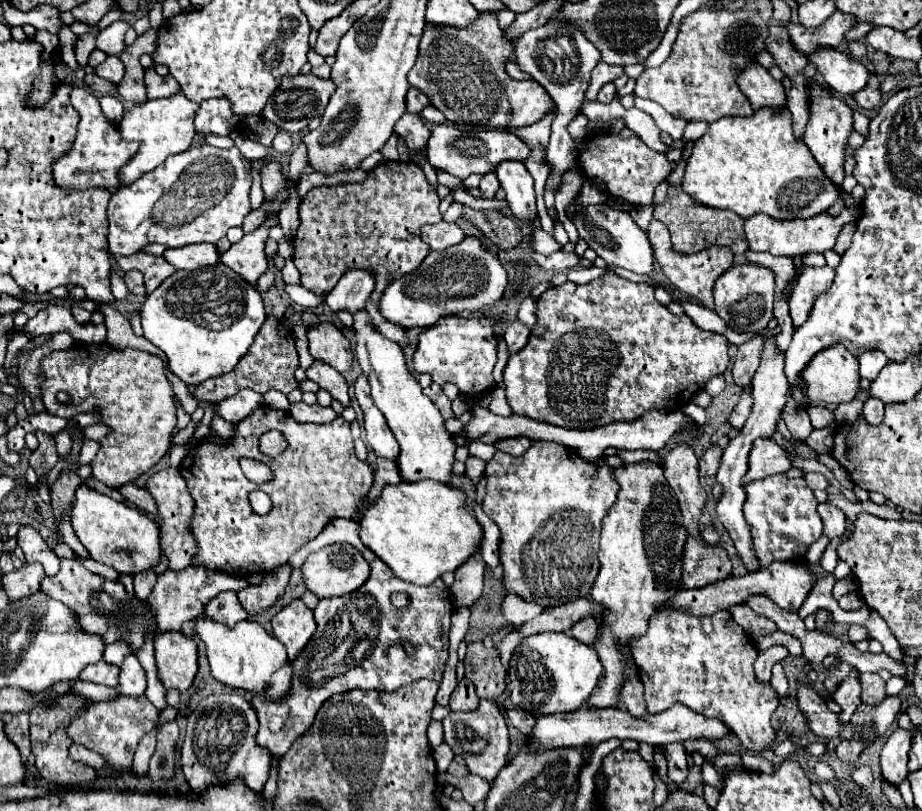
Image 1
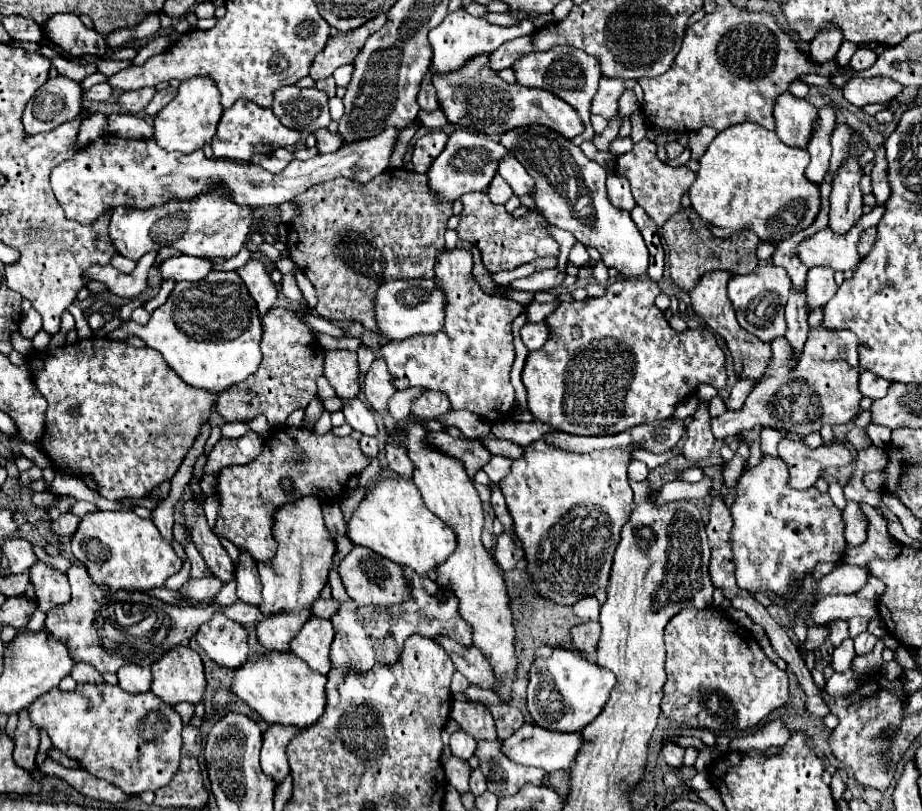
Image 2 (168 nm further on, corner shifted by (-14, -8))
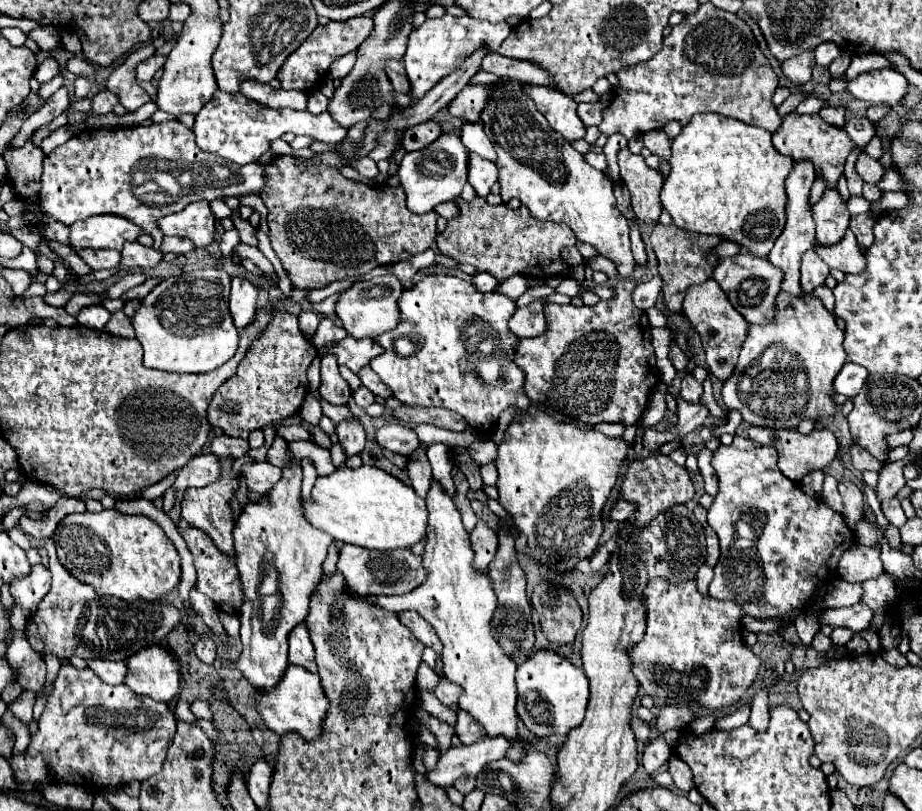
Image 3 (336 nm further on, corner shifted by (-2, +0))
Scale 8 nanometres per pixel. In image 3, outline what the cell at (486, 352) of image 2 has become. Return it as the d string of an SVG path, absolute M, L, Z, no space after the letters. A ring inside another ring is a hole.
M429 275L413 289L405 289L401 293L399 325L379 335L377 343L383 345L385 353L371 359L371 369L381 377L381 381L389 387L389 391L401 391L399 399L403 403L451 409L463 419L467 419L469 427L473 429L481 427L483 433L493 433L501 411L509 407L527 409L531 405L529 397L523 391L525 375L513 361L517 335L507 325L513 311L515 301L509 299L507 295L477 293L473 285L463 279ZM403 343L409 343L411 351L401 351Z

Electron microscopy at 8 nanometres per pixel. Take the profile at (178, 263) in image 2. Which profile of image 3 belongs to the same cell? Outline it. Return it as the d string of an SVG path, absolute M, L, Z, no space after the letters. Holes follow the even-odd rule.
M137 241L125 243L121 249L121 267L155 267L161 263L161 251L155 251L153 247L145 247Z

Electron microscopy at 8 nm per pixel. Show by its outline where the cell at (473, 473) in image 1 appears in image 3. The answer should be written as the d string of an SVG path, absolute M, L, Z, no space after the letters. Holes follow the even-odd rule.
M499 519L501 531L499 531L499 547L495 559L489 563L487 575L491 575L495 595L497 595L497 609L491 619L491 627L495 631L495 639L499 639L499 645L503 645L503 651L511 657L517 649L525 651L525 657L531 655L531 647L535 645L535 629L533 629L533 617L531 617L531 605L525 593L525 573L521 571L517 563L515 553L515 539L505 529L505 521Z

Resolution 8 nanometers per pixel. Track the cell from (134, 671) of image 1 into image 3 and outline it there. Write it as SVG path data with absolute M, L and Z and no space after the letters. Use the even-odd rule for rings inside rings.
M87 659L87 667L93 669L105 683L119 685L125 681L127 665L123 661L105 661L105 659Z

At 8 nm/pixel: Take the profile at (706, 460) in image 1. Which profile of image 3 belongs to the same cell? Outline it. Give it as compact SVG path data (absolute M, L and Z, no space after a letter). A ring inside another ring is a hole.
M619 499L613 507L611 507L611 511L609 511L609 515L607 515L607 519L609 521L625 521L627 517L631 517L633 515L633 505L631 503L627 503L627 501L623 501L623 499Z

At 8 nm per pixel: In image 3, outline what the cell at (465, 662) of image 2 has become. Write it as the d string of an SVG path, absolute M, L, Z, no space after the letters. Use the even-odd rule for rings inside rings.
M399 611L399 621L405 623L405 627L409 627L409 631L425 645L431 647L437 655L443 651L443 645L439 641L439 637L435 635L435 629L417 613L417 611Z

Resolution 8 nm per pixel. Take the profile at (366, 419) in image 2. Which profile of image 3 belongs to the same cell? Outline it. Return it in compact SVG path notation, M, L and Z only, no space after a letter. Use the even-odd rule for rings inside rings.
M343 421L337 425L337 437L339 437L339 445L343 447L345 455L359 455L365 447L365 429L361 425L361 421Z

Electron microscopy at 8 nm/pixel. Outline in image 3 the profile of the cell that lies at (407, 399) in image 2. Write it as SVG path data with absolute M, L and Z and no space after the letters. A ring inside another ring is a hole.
M359 387L357 391L353 391L353 399L355 399L355 403L359 405L359 407L367 407L367 405L371 405L373 401L375 401L375 395L371 393L371 391L367 391L365 387Z

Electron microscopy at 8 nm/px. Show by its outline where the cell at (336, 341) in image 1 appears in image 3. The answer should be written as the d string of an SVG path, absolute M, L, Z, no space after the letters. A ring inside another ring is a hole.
M325 355L321 359L321 385L319 393L331 405L347 405L351 399L349 383L339 375L337 359L333 355Z

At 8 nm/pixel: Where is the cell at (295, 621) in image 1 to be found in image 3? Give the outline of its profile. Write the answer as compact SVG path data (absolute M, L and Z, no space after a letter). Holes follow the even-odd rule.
M305 623L297 625L289 635L289 663L305 667L309 673L317 673L315 651L313 651Z

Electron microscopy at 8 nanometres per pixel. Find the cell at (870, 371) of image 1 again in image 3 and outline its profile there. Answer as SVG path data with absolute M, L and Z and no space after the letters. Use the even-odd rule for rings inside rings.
M845 363L835 377L835 391L845 397L855 397L867 379L867 371L855 363Z

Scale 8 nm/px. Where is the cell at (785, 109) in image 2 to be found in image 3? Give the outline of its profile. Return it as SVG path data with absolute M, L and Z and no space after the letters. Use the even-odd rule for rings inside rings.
M789 113L787 117L783 117L781 127L773 133L773 147L779 153L789 155L793 161L803 161L803 159L811 161L815 173L825 179L825 187L835 189L837 181L843 177L843 165L849 157L849 151L855 149L855 143L849 139L845 129L829 125L819 117L819 113L811 113L811 115Z

